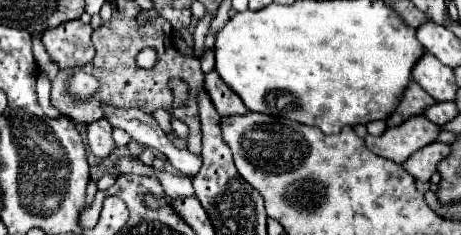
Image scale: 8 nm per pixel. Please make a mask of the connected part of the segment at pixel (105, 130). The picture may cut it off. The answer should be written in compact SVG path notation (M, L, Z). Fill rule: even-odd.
M99 119L87 125L87 143L95 157L107 157L113 151L115 143L111 139L111 131L113 127L107 119Z

